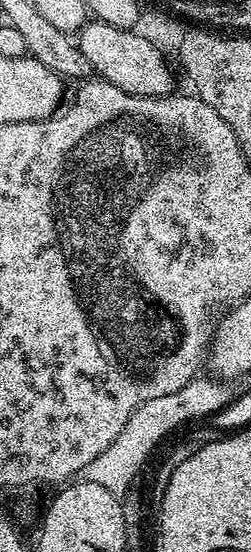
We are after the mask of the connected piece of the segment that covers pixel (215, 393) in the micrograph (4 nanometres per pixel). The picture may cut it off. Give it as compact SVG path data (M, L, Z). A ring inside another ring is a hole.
M196 377L189 381L177 393L165 393L165 397L153 397L153 401L145 401L145 405L135 408L133 417L125 421L125 429L121 429L117 441L98 455L81 472L82 478L93 485L101 485L101 489L109 489L109 493L123 497L135 483L139 470L147 463L147 458L155 451L155 446L166 437L170 431L178 429L182 423L190 419L203 419L214 416L216 411L222 411L233 398L232 384L220 381L218 378L203 379Z

